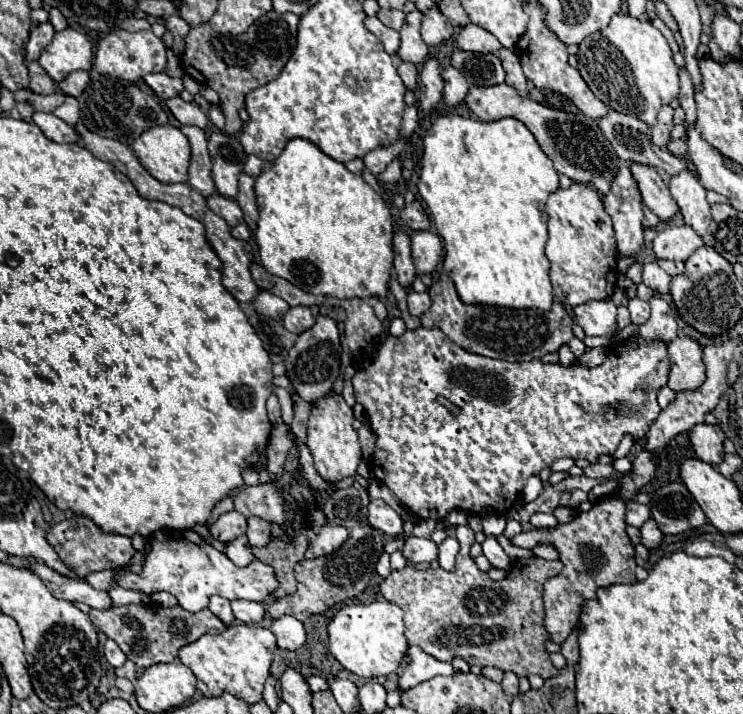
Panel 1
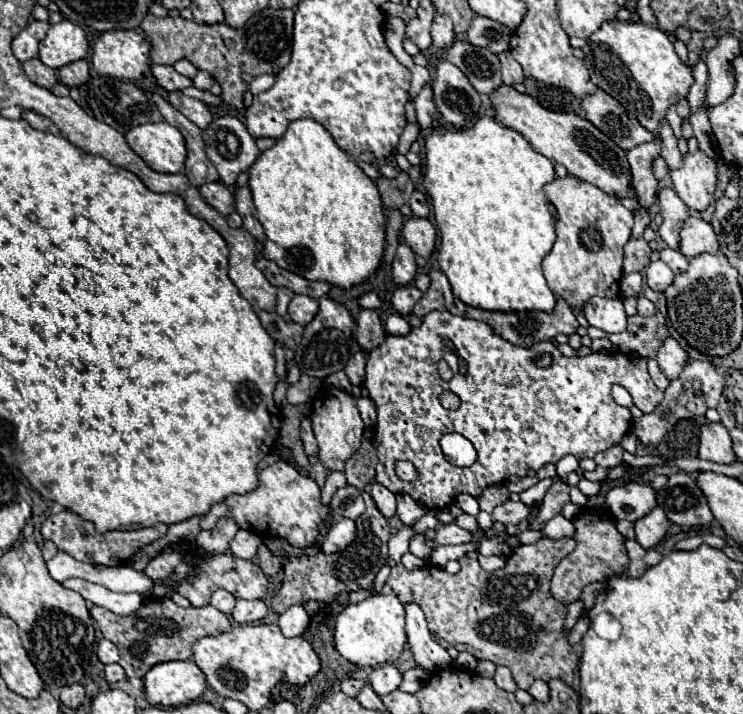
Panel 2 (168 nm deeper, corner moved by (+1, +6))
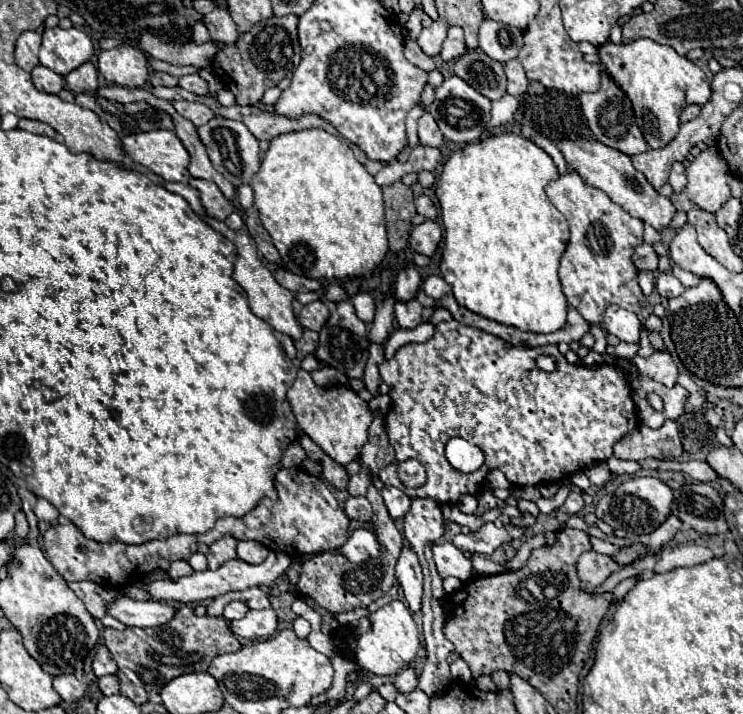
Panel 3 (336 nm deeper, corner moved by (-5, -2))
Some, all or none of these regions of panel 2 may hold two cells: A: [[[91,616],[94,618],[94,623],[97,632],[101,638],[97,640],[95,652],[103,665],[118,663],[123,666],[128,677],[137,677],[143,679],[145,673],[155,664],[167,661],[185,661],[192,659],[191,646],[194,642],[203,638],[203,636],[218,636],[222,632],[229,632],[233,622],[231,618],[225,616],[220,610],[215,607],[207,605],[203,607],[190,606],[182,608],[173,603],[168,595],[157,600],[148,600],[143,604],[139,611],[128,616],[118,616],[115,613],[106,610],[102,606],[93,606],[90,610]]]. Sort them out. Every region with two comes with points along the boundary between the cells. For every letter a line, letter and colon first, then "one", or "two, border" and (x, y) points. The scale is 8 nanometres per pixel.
A: two, border (101, 637), (104, 636), (118, 649), (118, 663)

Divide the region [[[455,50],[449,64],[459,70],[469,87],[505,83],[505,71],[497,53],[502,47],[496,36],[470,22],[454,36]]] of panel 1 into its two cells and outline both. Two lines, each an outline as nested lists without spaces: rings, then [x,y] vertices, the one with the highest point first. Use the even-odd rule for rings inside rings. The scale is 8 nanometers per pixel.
[[[472,22],[458,30],[454,40],[456,46],[461,48],[461,50],[476,53],[492,53],[497,55],[499,50],[503,48],[496,36]]]
[[[456,46],[449,64],[463,74],[469,87],[489,87],[505,83],[505,71],[498,55],[470,52]]]

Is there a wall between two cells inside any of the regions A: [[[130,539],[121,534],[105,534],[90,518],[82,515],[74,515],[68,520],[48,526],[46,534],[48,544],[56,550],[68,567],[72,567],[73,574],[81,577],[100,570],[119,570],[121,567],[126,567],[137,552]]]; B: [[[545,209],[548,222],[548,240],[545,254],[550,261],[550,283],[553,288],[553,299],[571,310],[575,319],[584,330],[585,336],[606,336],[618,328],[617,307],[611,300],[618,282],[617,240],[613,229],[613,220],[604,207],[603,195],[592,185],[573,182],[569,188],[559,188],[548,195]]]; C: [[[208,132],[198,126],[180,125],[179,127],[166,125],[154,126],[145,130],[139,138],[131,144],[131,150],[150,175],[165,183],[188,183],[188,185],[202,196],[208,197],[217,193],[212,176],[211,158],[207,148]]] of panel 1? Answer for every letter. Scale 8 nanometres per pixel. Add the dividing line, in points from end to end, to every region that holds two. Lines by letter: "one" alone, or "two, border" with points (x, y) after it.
A: one
B: two, border (609, 298), (591, 299), (579, 303), (571, 310)
C: two, border (179, 127), (188, 140), (190, 147), (190, 161), (187, 167), (188, 182)

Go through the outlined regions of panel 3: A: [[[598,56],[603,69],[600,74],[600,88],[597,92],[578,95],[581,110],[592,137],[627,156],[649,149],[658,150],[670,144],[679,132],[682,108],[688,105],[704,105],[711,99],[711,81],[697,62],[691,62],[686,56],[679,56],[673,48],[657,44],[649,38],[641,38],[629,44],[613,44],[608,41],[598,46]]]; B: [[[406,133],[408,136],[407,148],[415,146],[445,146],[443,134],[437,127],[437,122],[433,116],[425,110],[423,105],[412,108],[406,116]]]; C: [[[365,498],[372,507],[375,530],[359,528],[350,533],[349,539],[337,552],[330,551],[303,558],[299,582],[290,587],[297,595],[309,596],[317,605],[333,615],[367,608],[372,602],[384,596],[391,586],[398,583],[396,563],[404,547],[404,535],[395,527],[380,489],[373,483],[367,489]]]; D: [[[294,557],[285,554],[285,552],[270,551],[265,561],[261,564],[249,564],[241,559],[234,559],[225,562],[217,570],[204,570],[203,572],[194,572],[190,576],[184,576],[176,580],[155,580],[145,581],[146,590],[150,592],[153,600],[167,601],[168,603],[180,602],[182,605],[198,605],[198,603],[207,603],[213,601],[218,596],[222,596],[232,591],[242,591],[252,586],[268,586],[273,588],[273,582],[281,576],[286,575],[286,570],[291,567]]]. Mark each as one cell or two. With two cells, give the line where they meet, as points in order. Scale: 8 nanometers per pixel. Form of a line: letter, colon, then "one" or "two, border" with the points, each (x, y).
A: two, border (603, 70), (613, 78), (628, 97), (631, 102), (636, 125), (650, 148)
B: two, border (425, 110), (417, 121), (419, 144)
C: two, border (374, 531), (380, 545), (379, 553), (375, 556), (365, 561), (354, 562), (337, 552)
D: one

